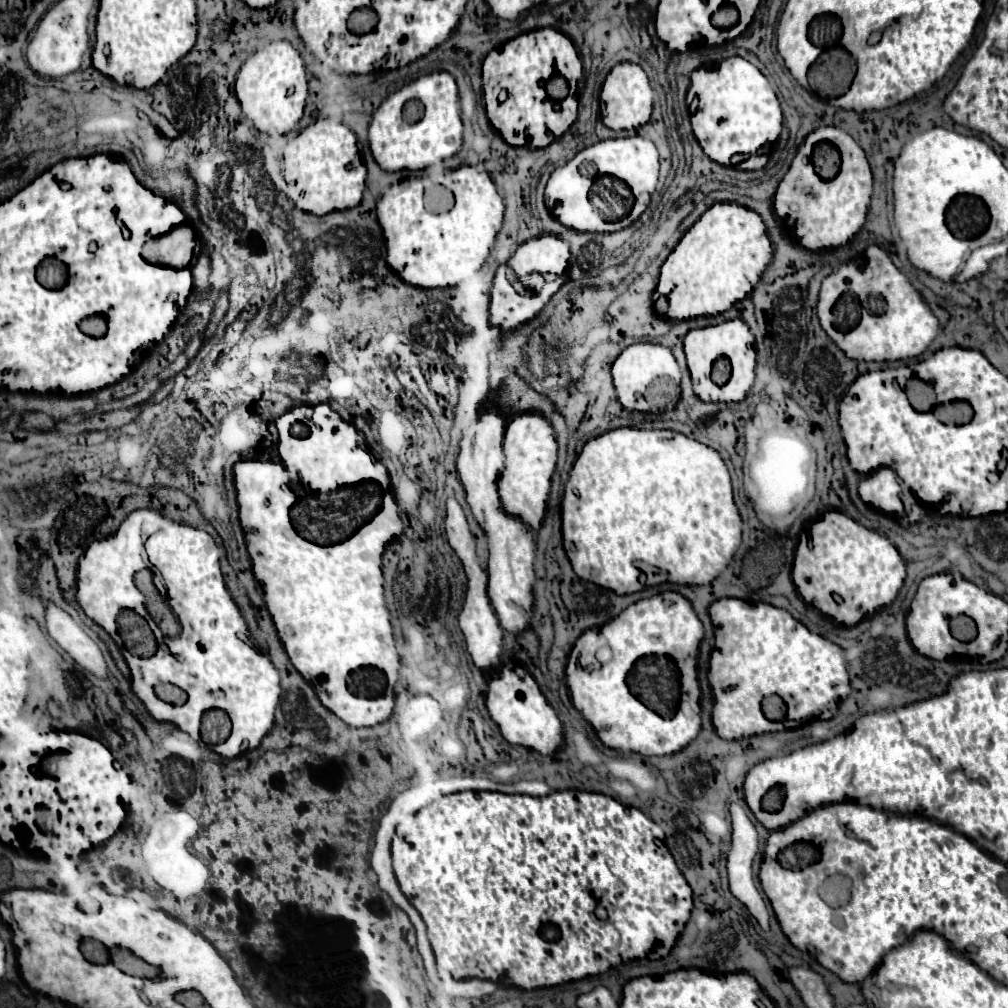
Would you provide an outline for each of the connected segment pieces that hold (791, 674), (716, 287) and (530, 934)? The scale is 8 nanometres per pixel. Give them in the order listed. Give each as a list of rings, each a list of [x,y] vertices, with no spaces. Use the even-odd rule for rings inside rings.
[[[718,599],[708,607],[714,625],[714,651],[710,653],[708,681],[714,693],[712,723],[722,739],[742,739],[760,733],[772,733],[784,729],[780,723],[770,723],[760,711],[760,699],[776,693],[784,699],[788,713],[788,723],[802,723],[810,719],[832,719],[838,705],[850,693],[850,681],[846,673],[846,663],[842,649],[828,639],[810,633],[802,623],[798,623],[788,611],[776,609],[763,602],[750,603],[743,599]]]
[[[716,203],[712,205],[680,239],[680,243],[674,247],[674,251],[668,255],[660,269],[658,285],[652,293],[652,301],[666,297],[668,303],[668,313],[662,317],[656,313],[660,319],[680,319],[680,321],[690,321],[698,317],[714,317],[724,311],[728,311],[736,301],[744,299],[754,283],[760,279],[764,273],[766,265],[770,263],[772,257],[772,245],[770,239],[766,237],[764,223],[758,213],[740,207],[738,203]]]
[[[462,791],[444,795],[396,827],[396,835],[392,839],[392,859],[394,859],[394,873],[402,893],[420,911],[428,927],[428,939],[436,957],[436,965],[456,979],[476,977],[494,983],[506,981],[510,987],[524,991],[562,985],[590,975],[600,975],[630,959],[650,959],[650,961],[664,959],[678,941],[678,937],[682,935],[692,911],[692,889],[688,887],[668,847],[664,845],[664,831],[642,811],[634,807],[624,807],[620,801],[602,793],[554,791],[546,797],[530,797],[530,795],[504,795],[490,791],[478,791],[478,793]],[[596,907],[604,907],[608,917],[598,919],[594,913]]]

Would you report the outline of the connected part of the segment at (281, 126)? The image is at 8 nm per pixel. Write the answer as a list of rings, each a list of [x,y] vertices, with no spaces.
[[[272,41],[258,49],[242,65],[236,77],[236,97],[246,117],[264,133],[288,133],[300,121],[306,97],[308,81],[300,53],[288,41]]]

